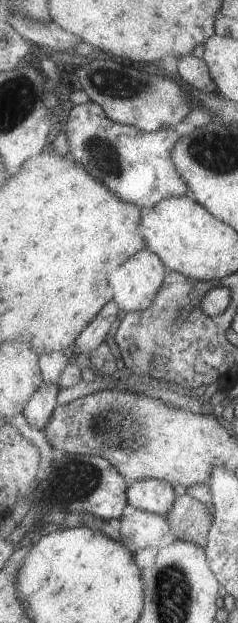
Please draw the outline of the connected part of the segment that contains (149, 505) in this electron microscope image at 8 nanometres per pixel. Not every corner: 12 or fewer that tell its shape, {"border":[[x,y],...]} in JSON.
{"border":[[156,478],[130,483],[129,508],[168,515],[178,495]]}

